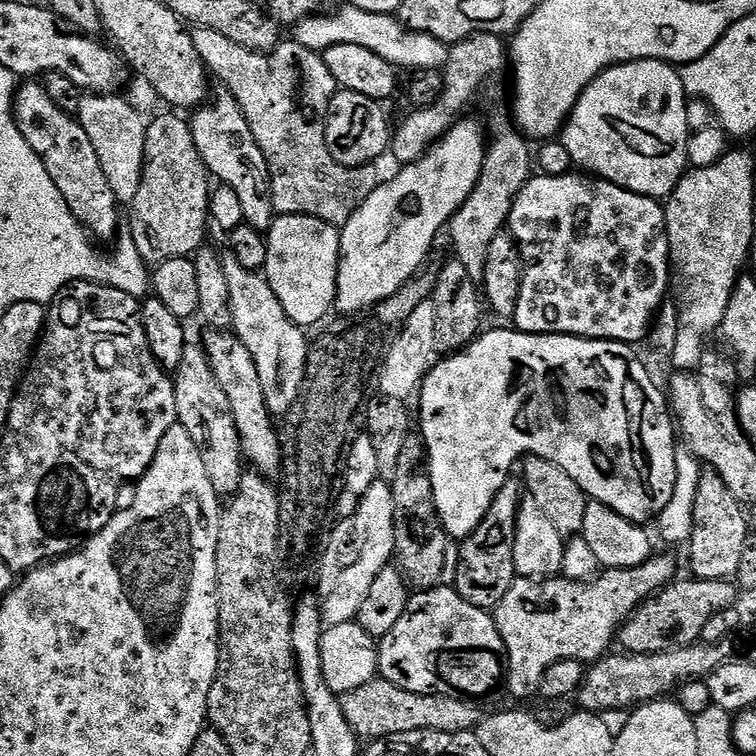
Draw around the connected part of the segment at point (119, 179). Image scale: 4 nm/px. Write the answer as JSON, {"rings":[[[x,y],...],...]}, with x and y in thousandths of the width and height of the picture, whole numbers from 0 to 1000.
{"rings":[[[111,124],[107,128],[103,157],[114,177],[119,177],[119,188],[124,188],[124,204],[130,204],[135,230],[140,230],[140,241],[155,266],[171,267],[181,255],[188,235],[193,159],[159,124]]]}

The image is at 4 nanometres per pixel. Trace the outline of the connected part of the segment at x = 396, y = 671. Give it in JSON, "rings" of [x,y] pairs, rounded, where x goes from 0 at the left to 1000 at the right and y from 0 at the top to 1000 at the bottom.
{"rings":[[[593,775],[562,778],[541,787],[540,800],[521,827],[521,833],[516,839],[501,843],[497,860],[497,881],[501,898],[519,903],[529,909],[533,914],[545,915],[550,922],[557,923],[582,923],[582,878],[587,868],[593,865],[608,864],[611,849],[624,849],[624,836],[630,831],[632,844],[651,844],[651,836],[659,839],[656,832],[655,813],[643,813],[642,806],[627,802],[622,796],[604,791],[602,776]]]}

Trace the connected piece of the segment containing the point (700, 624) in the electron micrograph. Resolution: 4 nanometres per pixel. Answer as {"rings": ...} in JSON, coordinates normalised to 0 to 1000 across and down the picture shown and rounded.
{"rings":[[[896,766],[881,778],[874,778],[862,792],[853,794],[825,825],[820,828],[817,852],[827,864],[854,868],[860,862],[885,862],[893,857],[906,857],[926,847],[934,823],[955,807],[975,798],[976,778],[968,767],[910,767]]]}

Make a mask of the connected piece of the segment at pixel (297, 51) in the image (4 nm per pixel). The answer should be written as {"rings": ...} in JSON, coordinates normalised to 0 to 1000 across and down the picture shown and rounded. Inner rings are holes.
{"rings":[[[254,37],[253,45],[257,66],[262,66],[271,91],[284,104],[287,101],[296,110],[292,112],[312,131],[336,177],[339,192],[347,198],[354,221],[354,242],[360,250],[361,282],[372,286],[414,286],[433,296],[454,299],[468,283],[468,278],[474,278],[479,267],[484,267],[484,262],[495,257],[497,249],[519,238],[520,224],[497,222],[503,220],[455,222],[442,214],[431,193],[429,160],[447,112],[429,85],[427,73],[411,69],[409,63],[401,63],[390,56],[366,57],[357,73],[332,69],[299,50],[299,45],[288,45],[288,40],[282,37]]]}

